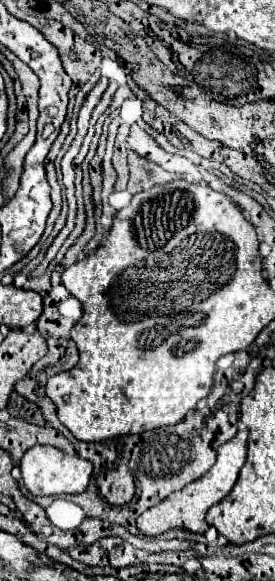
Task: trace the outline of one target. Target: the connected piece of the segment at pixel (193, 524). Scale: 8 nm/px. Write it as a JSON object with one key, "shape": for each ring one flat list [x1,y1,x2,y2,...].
{"shape":[[238,426,238,434,230,442,222,444,222,448,218,450,218,460,210,468,210,472,204,474,202,478,198,478,196,482,184,486,182,490,172,492,160,504,156,504,156,506,148,508,146,512,142,512,138,516,138,530,144,536,160,536,160,534,168,532,170,528,186,528,190,532,204,534,210,528,206,524,206,520,204,520,208,508,218,504,232,490,232,486,234,486,234,482,238,478,238,472,240,472,240,468,242,468,242,464,246,460,246,440,248,440,248,428]]}

